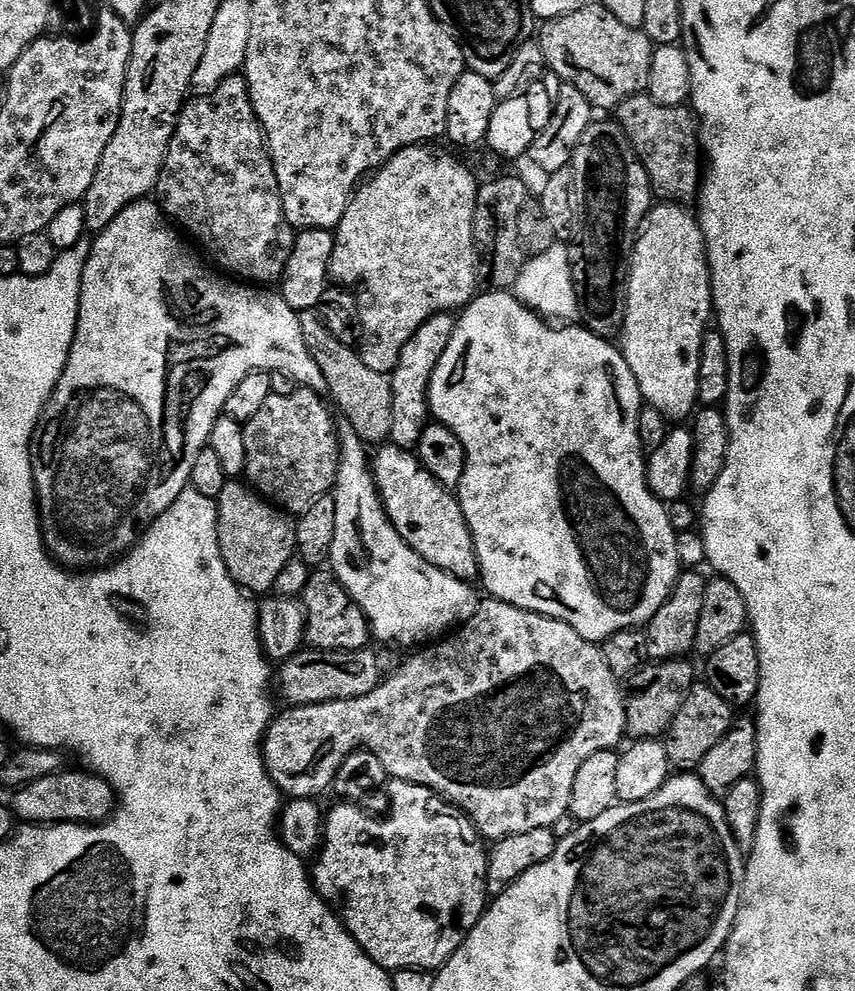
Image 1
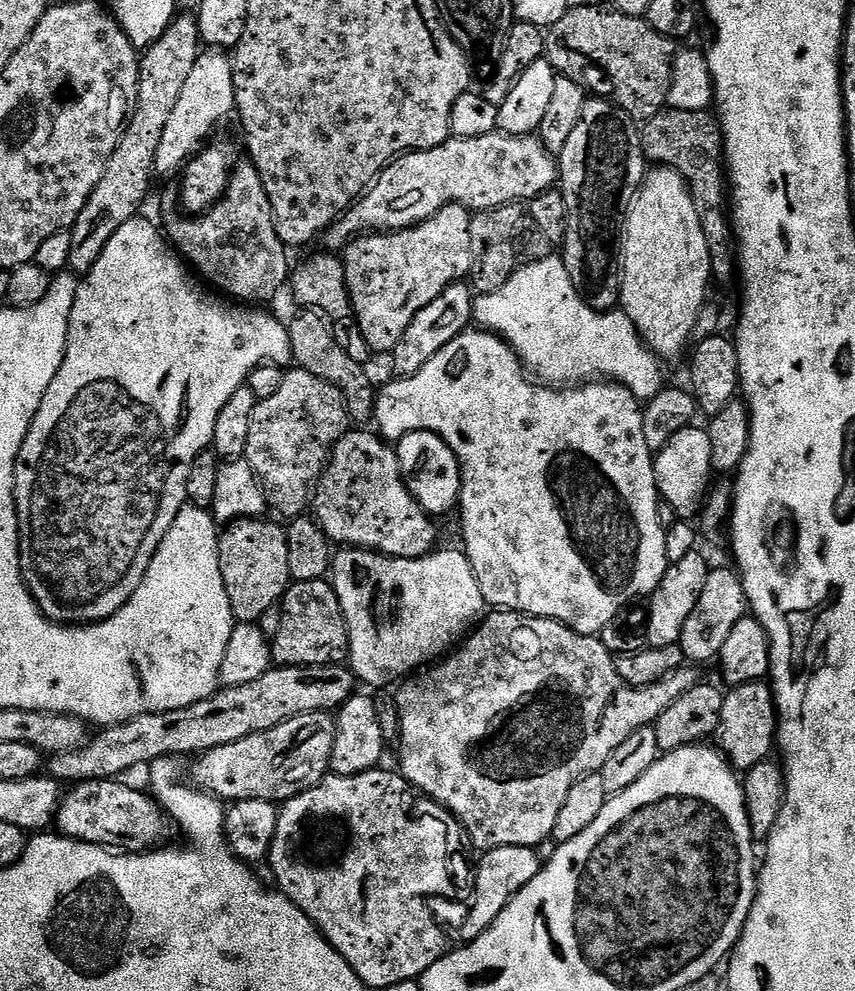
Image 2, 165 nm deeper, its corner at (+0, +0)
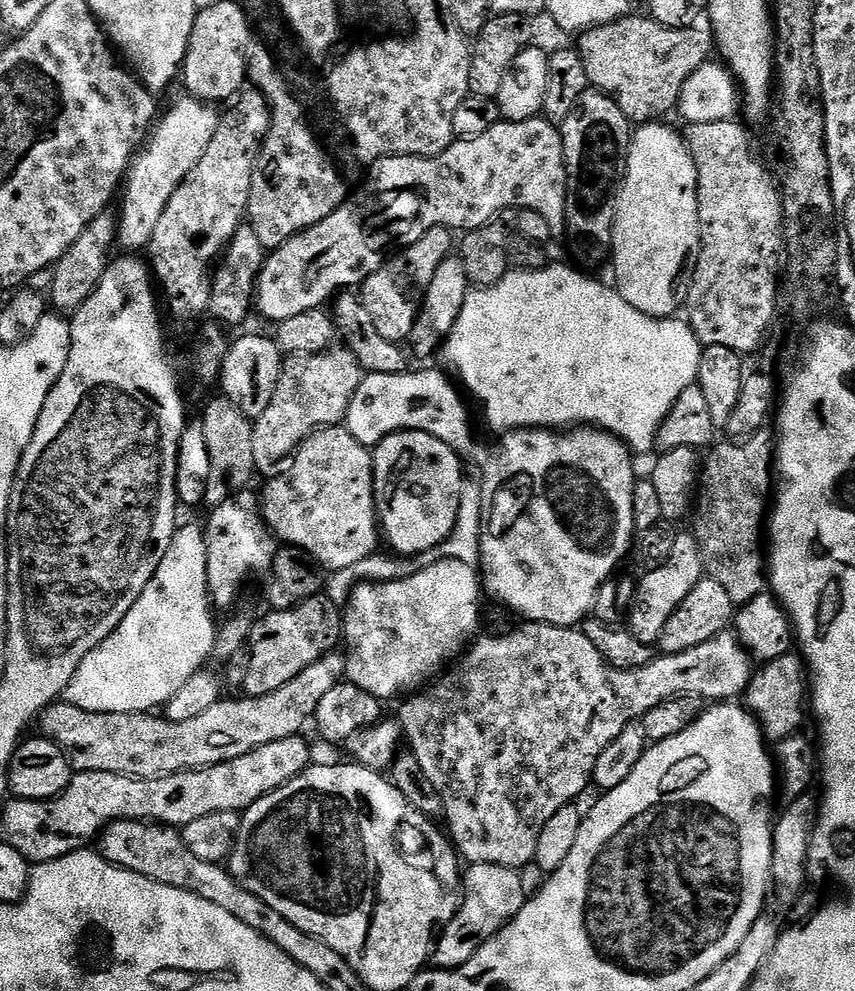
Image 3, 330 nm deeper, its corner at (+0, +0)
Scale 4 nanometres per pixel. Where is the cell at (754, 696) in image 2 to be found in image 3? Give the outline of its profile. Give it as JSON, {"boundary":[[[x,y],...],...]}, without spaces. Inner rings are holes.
{"boundary":[[[790,651],[782,654],[782,658],[774,658],[774,662],[760,664],[753,671],[746,693],[746,707],[756,717],[769,741],[775,742],[801,731],[805,727],[804,708],[806,712],[809,704],[810,673],[803,655]]]}

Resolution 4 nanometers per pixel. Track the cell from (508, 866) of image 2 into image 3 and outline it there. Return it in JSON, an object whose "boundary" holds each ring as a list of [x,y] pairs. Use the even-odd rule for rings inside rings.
{"boundary":[[[468,864],[462,876],[462,899],[456,916],[443,925],[435,941],[431,959],[438,968],[458,968],[494,934],[502,931],[519,914],[526,899],[524,880],[515,868],[493,864]]]}

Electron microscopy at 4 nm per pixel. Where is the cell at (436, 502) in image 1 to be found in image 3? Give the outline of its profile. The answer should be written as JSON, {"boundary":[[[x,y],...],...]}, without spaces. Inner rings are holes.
{"boundary":[[[346,426],[321,428],[303,440],[292,453],[286,467],[277,471],[273,475],[277,476],[262,491],[264,520],[271,528],[272,535],[285,545],[306,550],[306,554],[314,557],[321,568],[332,572],[353,566],[376,554],[381,547],[379,544],[382,544],[382,533],[376,514],[378,493],[372,458],[369,445],[358,442],[358,438],[354,438]]]}

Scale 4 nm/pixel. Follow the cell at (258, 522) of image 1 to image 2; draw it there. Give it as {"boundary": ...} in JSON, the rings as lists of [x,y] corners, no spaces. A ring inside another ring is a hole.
{"boundary":[[[257,518],[257,519],[240,519],[233,520],[231,524],[227,525],[219,535],[219,569],[222,572],[222,578],[224,585],[226,586],[227,597],[230,598],[230,606],[232,616],[235,617],[237,623],[257,623],[257,620],[261,618],[265,610],[270,606],[279,603],[285,593],[288,591],[289,585],[292,583],[290,566],[289,566],[289,542],[288,534],[285,527],[281,524],[278,525],[274,522],[268,521],[268,518]]]}

